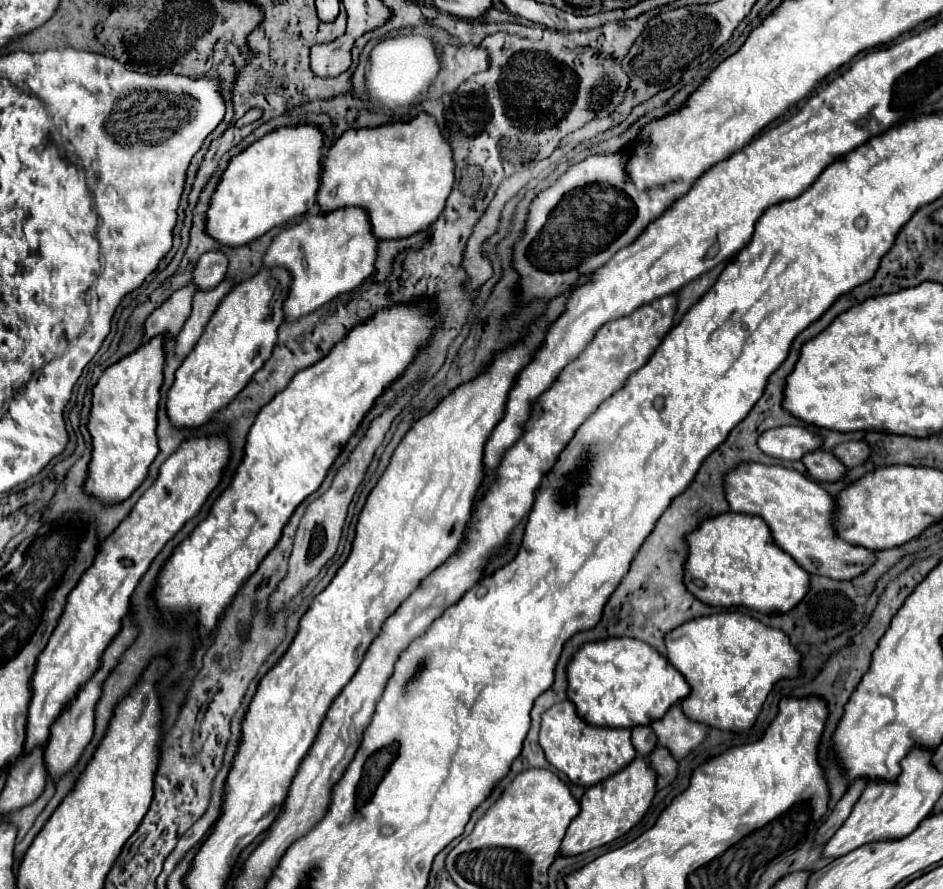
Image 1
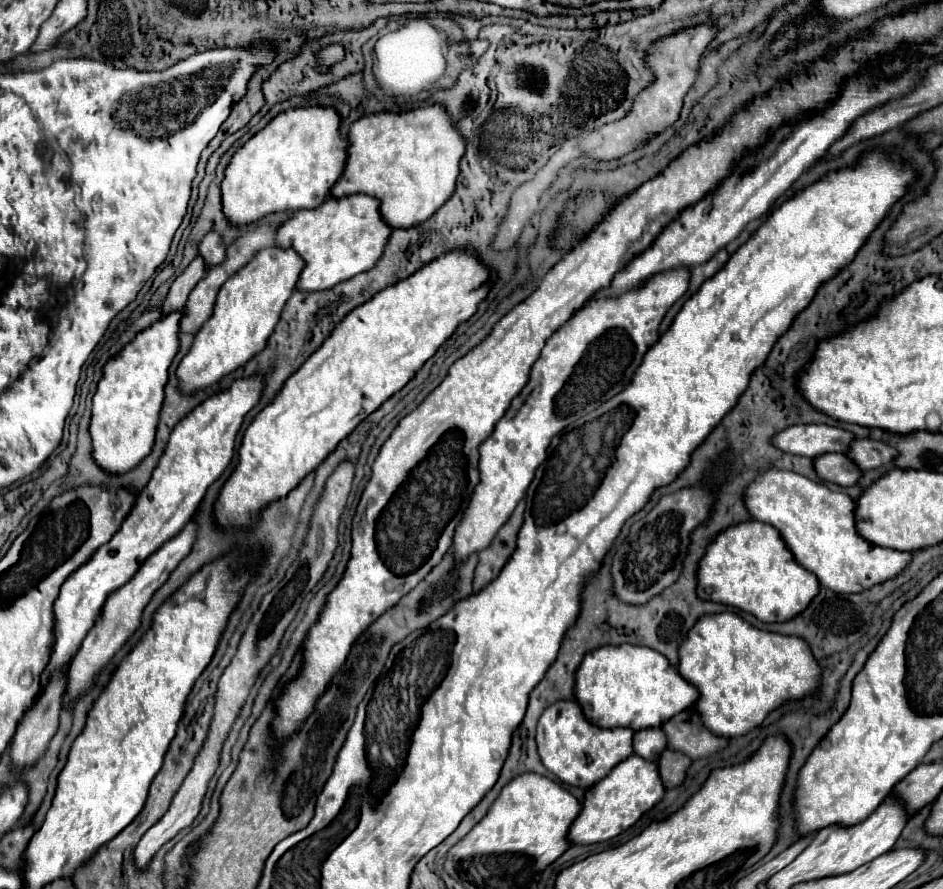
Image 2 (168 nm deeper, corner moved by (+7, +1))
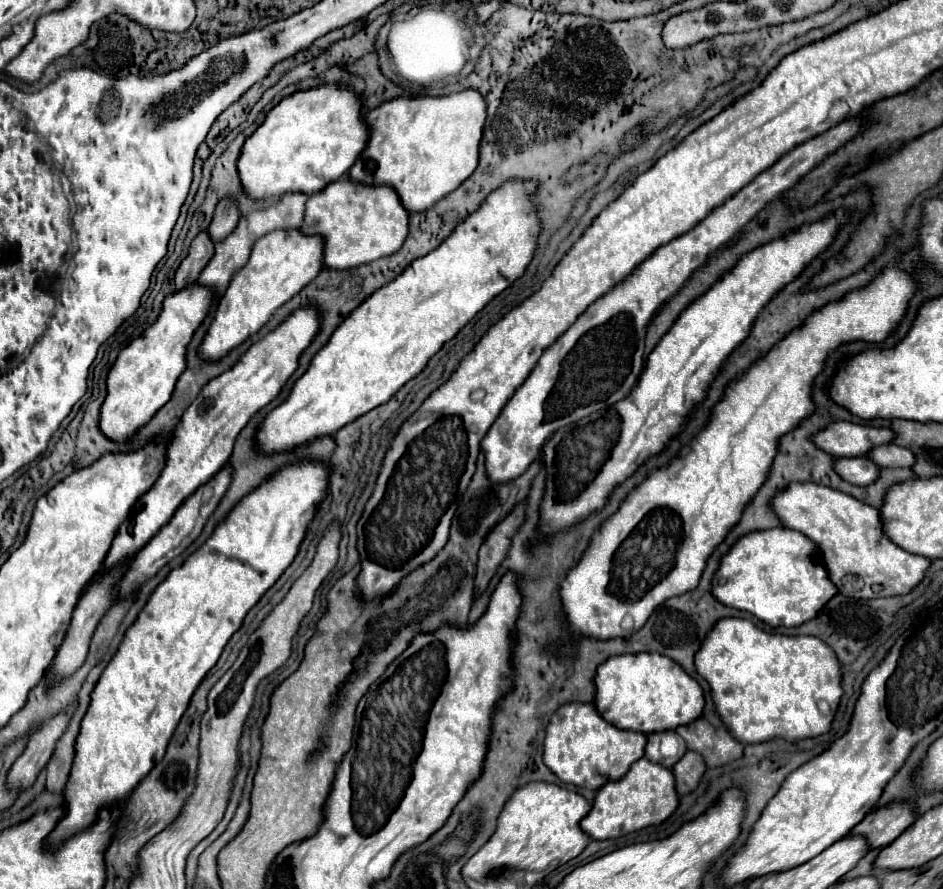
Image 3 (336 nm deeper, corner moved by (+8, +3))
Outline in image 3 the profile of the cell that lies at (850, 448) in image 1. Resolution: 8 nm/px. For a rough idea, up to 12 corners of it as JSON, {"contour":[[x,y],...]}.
{"contour":[[881,444],[867,454],[879,468],[913,466],[913,454],[895,444]]}

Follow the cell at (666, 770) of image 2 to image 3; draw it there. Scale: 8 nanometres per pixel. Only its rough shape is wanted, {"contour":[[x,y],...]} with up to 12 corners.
{"contour":[[687,750],[671,768],[677,794],[695,790],[705,762]]}

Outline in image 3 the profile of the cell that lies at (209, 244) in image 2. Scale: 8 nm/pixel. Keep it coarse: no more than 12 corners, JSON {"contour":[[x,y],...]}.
{"contour":[[223,198],[217,204],[211,226],[213,242],[223,240],[239,222],[235,202]]}

